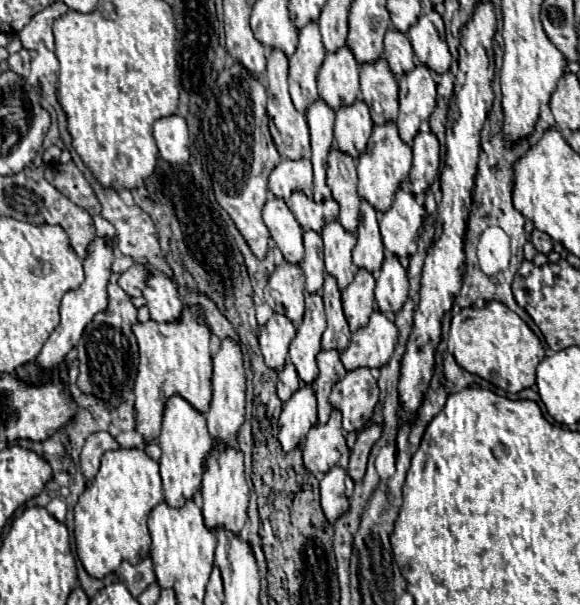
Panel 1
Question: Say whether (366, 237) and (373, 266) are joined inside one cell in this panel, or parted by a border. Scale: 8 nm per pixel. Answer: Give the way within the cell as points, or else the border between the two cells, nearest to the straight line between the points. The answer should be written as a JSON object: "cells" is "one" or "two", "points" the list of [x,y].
{"cells":"one","points":[[372,265]]}

